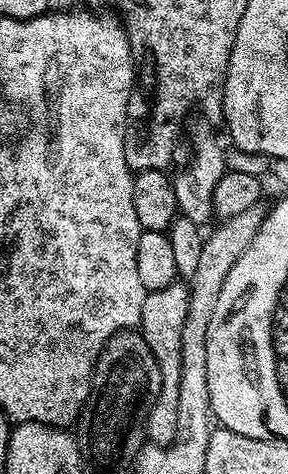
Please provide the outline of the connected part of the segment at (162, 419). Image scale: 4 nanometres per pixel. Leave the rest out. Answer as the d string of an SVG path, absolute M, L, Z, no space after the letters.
M177 281L166 285L166 289L147 292L142 301L142 317L138 324L146 345L150 345L150 353L154 353L154 361L158 361L158 373L162 373L158 401L150 409L146 424L147 438L161 445L172 443L178 433L178 383L182 381L182 325L186 321L186 305L190 305L188 286L187 282Z

